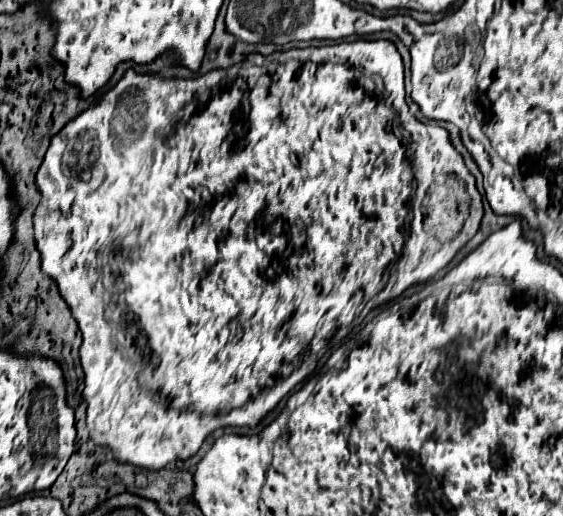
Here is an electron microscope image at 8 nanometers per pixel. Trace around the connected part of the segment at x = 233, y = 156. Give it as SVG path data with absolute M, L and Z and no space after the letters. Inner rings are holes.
M360 38L356 40L356 42L342 42L342 44L336 44L336 46L322 46L322 48L305 49L292 48L292 50L274 52L274 54L270 54L270 56L250 54L250 56L246 56L246 60L240 62L240 64L232 64L232 66L228 66L228 68L210 70L210 72L206 72L206 74L202 74L202 76L198 76L198 78L190 79L162 78L162 76L158 76L158 74L136 74L134 70L126 70L124 76L116 82L116 86L102 94L102 98L98 100L98 104L88 106L82 114L78 114L74 120L70 120L70 122L62 128L62 132L58 132L58 134L52 138L52 142L50 142L50 146L48 146L48 152L46 152L46 156L44 156L44 160L42 160L42 166L40 166L38 174L36 174L36 186L38 186L38 192L40 192L40 202L38 202L38 206L36 206L36 210L34 210L34 216L32 216L32 220L34 220L36 248L38 248L40 256L42 256L42 274L48 276L48 278L52 278L52 280L58 284L60 296L62 296L62 298L66 300L66 304L70 306L72 318L76 320L76 324L78 324L78 328L80 328L80 332L82 332L80 358L82 358L84 382L86 382L86 388L84 388L82 394L84 394L84 400L88 402L86 422L88 422L88 430L90 430L90 440L92 440L94 444L98 444L98 446L110 448L110 450L114 452L114 456L116 456L118 462L132 464L132 466L146 468L146 470L160 470L160 468L164 468L166 464L170 464L170 462L174 462L174 460L186 460L186 458L194 456L194 454L200 450L202 442L208 438L208 434L212 434L216 428L222 428L222 426L250 426L250 428L254 428L254 426L258 426L258 424L280 404L280 400L282 400L296 384L302 382L302 380L298 378L298 372L300 372L300 368L304 366L304 356L306 356L306 352L310 350L310 344L312 344L314 336L318 334L320 328L332 326L332 324L334 324L334 320L344 312L346 304L350 302L350 298L352 298L358 290L362 292L362 290L366 290L372 282L380 282L380 280L384 278L384 272L386 272L388 264L390 264L390 262L396 262L398 256L402 254L400 260L398 260L398 264L396 264L396 270L390 274L386 286L384 286L378 294L374 294L374 308L378 308L378 306L382 306L382 304L386 304L386 302L398 298L398 296L400 296L404 290L408 290L410 286L426 284L426 282L424 282L424 272L430 272L430 274L436 276L440 270L444 270L444 268L452 262L454 254L458 254L460 248L478 232L480 222L482 222L482 216L484 216L484 208L482 208L482 198L480 198L480 194L478 194L476 190L468 190L468 192L470 192L470 198L472 198L472 202L470 202L470 216L468 216L468 212L456 212L458 216L454 216L454 218L462 218L462 224L466 222L464 228L462 228L462 224L460 224L460 226L438 226L438 224L430 224L430 222L434 222L434 220L430 220L430 212L434 214L434 208L436 208L438 200L440 200L440 206L442 206L442 202L452 202L454 194L458 196L456 200L466 200L466 196L464 196L466 184L462 184L462 180L466 180L466 166L464 166L464 160L462 160L462 156L456 152L456 148L454 148L452 144L450 144L450 146L446 144L446 146L442 146L442 148L436 148L436 150L438 150L438 156L434 156L434 154L428 154L428 156L426 156L426 154L424 154L424 158L428 158L428 160L420 160L420 168L416 168L416 172L412 174L412 160L410 160L410 152L408 152L408 142L406 142L406 138L404 138L404 134L402 134L402 126L392 118L392 110L390 110L390 114L388 114L388 110L386 110L386 106L382 104L382 100L376 100L376 84L372 82L372 78L368 78L368 76L374 75L380 76L380 78L384 80L384 90L386 90L386 94L390 94L390 98L394 100L394 108L400 110L400 106L405 103L406 95L404 86L404 64L402 56L400 56L395 45L383 39L366 40ZM360 68L366 72L366 76L362 74ZM130 152L140 152L140 154L136 154L136 156L140 156L140 164L138 164L140 170L138 170L136 174L128 174L128 172L126 172L126 168L130 168L130 160L128 160ZM414 176L418 178L418 188L416 188L416 198L414 198L412 234L408 236L408 220L406 220L408 212L406 212L406 202L410 200L410 194L412 194ZM120 196L122 196L122 200L126 200L126 202L122 204L122 222L118 222L118 218L120 218L120 202L122 202ZM104 242L105 253L109 251L110 254L108 254L108 256L106 256L106 254L104 254L104 256L98 256Z

